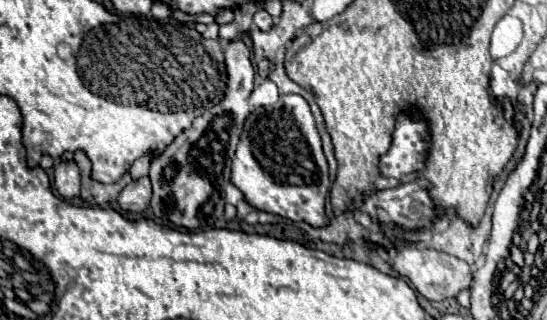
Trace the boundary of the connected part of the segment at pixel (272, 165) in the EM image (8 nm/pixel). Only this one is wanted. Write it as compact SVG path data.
M280 95L280 99L272 105L254 109L244 125L244 133L240 137L240 147L232 159L232 183L244 193L244 199L260 209L268 211L292 221L304 221L312 227L326 227L326 193L330 187L328 179L328 163L322 153L322 143L318 129L314 125L314 117L304 97L300 95Z

